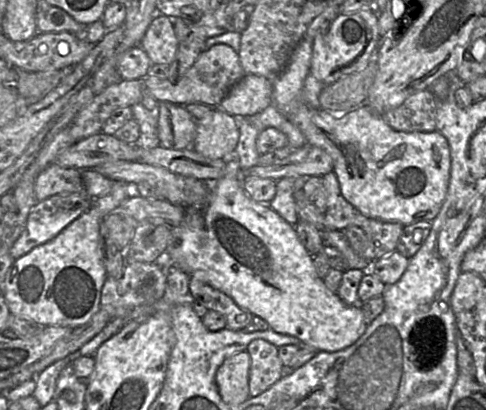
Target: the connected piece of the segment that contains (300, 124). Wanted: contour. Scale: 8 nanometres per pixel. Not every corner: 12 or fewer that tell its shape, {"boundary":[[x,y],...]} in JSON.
{"boundary":[[313,40],[272,82],[275,107],[327,152],[363,215],[432,221],[448,140],[392,129],[368,105],[303,100]]}

